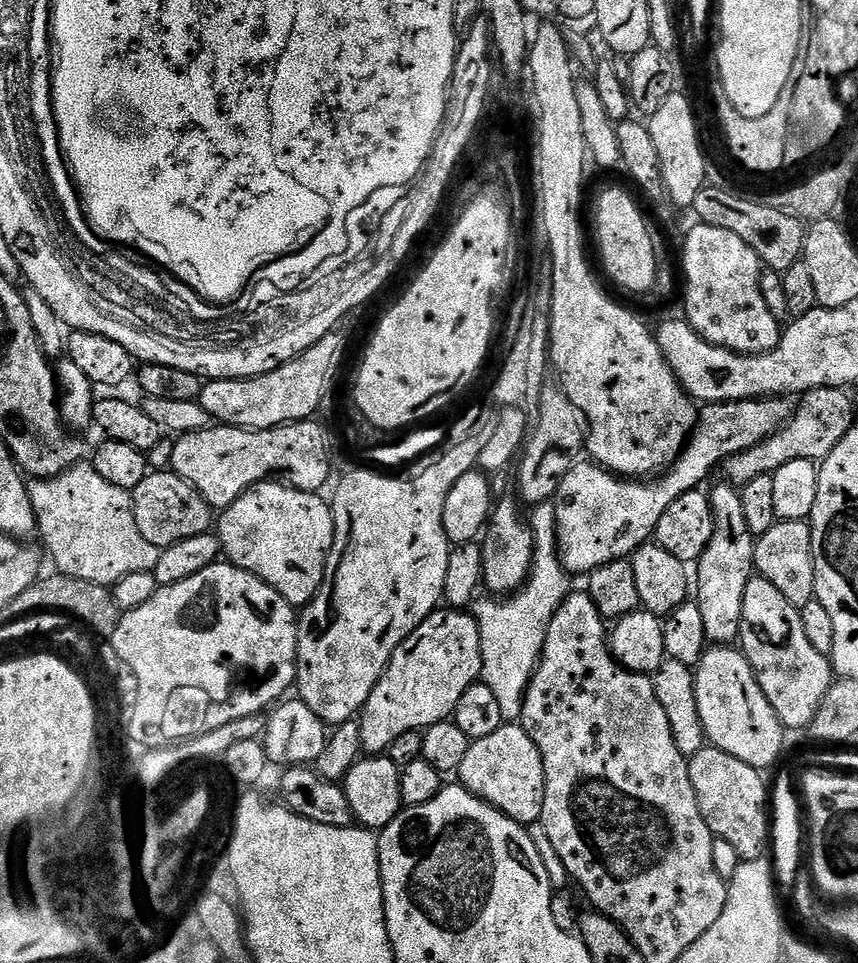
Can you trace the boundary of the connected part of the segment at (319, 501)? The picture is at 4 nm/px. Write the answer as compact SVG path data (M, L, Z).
M265 482L247 488L218 516L220 547L227 563L262 578L297 610L318 594L334 542L332 505L322 497L279 482Z

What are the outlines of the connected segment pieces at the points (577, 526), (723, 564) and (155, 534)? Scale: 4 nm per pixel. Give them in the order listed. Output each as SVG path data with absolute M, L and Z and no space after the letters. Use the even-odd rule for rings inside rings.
M769 396L763 400L724 400L721 404L704 404L696 417L696 428L689 436L684 451L663 474L657 475L654 482L641 482L636 478L621 478L595 462L578 462L564 476L560 490L554 497L556 517L558 518L558 550L562 566L570 574L587 574L606 566L615 560L631 557L632 553L655 537L658 518L666 514L666 509L674 498L695 492L712 471L721 467L722 461L730 459L742 450L750 450L758 442L770 438L792 419L794 404L783 396Z
M723 483L709 491L712 516L715 518L714 534L697 560L694 572L694 600L699 606L709 643L714 646L730 646L739 639L742 599L745 598L746 586L755 573L756 537L743 517L739 491L731 483Z
M152 470L136 488L131 489L134 518L138 528L147 542L159 549L169 548L174 542L182 542L182 538L194 538L198 534L209 531L214 524L214 512L207 502L181 477L171 470Z

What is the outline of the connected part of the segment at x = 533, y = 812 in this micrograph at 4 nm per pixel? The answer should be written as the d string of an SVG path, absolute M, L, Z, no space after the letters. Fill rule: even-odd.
M505 722L486 738L473 740L466 759L458 773L459 783L467 792L473 792L479 800L494 805L519 824L529 825L539 821L544 801L544 763L539 747L516 722Z

